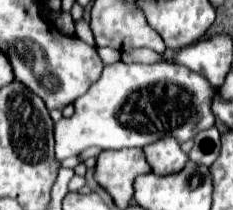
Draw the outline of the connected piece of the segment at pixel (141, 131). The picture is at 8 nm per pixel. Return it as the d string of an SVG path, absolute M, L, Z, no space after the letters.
M116 61L106 65L100 79L74 101L74 115L56 123L56 159L64 161L76 157L88 147L146 147L164 135L172 135L184 143L214 125L212 97L214 89L210 83L202 75L190 73L186 67L168 61L150 65L126 65Z

